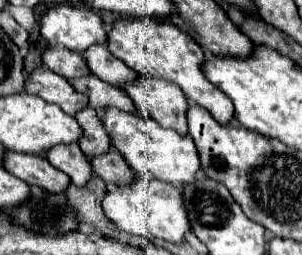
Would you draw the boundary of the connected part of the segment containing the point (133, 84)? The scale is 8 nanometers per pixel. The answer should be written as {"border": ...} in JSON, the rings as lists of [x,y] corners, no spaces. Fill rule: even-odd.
{"border":[[[135,77],[125,85],[125,91],[143,117],[187,135],[187,99],[179,85],[159,77]]]}

